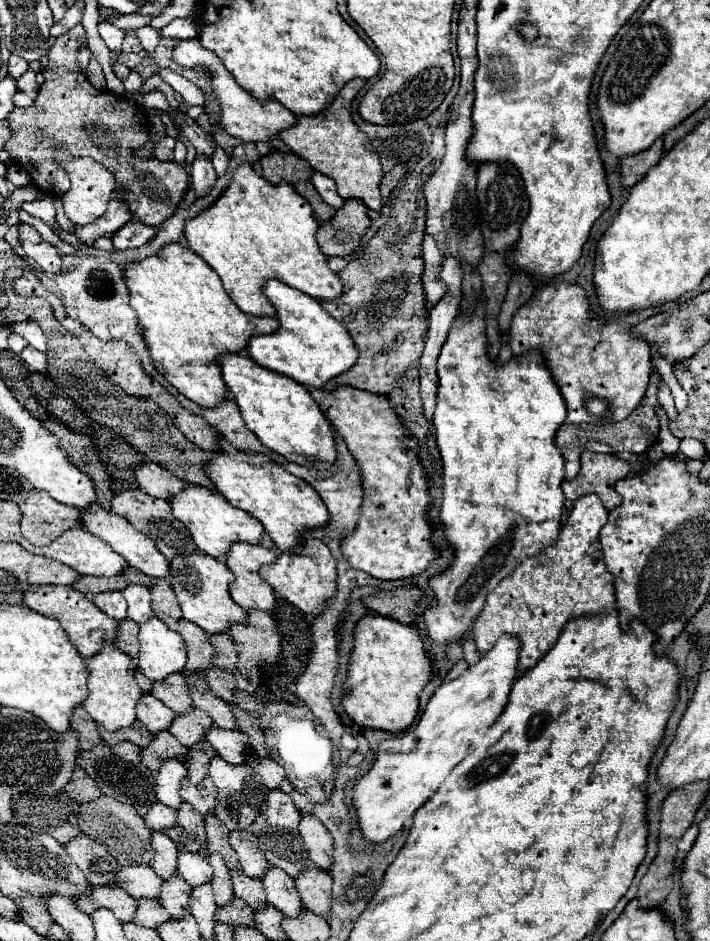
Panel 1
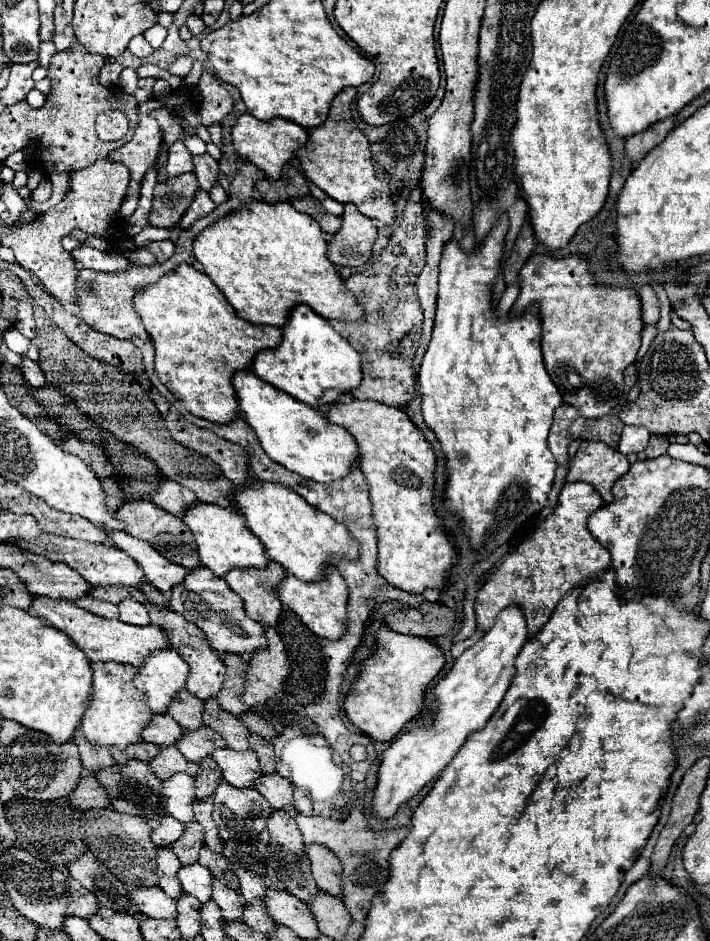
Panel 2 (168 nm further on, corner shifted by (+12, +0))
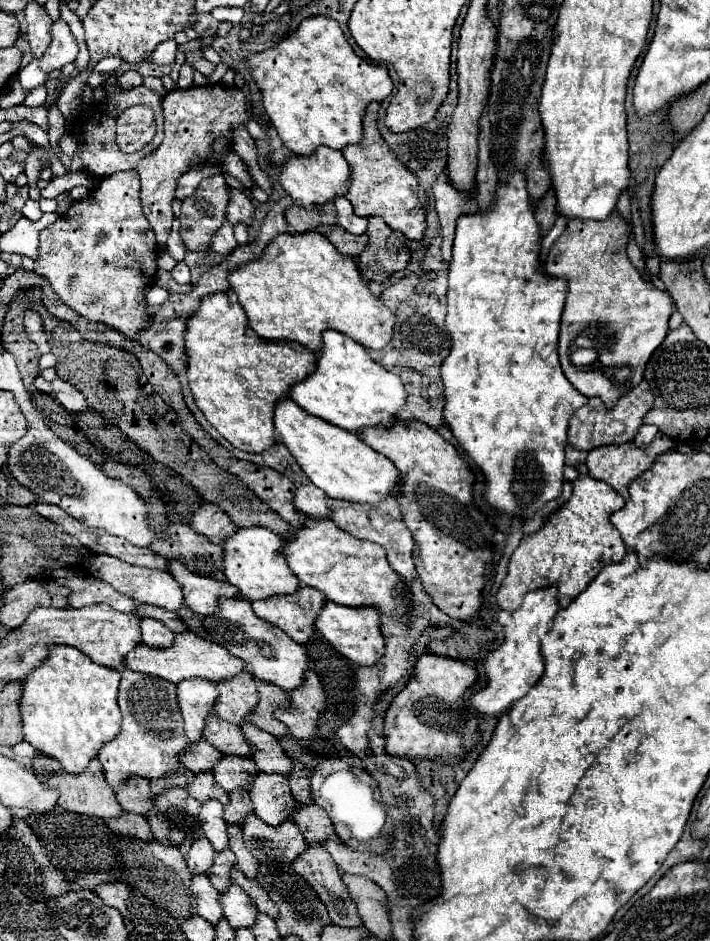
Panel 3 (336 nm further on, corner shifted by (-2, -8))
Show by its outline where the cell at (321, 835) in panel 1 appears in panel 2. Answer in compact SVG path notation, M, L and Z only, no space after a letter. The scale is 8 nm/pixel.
M305 845L305 855L311 861L311 873L319 885L321 891L341 895L339 887L339 875L341 875L341 863L337 861L335 853L329 851L325 845Z

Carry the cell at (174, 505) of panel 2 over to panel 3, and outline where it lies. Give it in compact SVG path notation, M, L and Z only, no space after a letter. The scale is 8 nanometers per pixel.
M205 503L197 509L197 513L191 517L191 527L199 535L205 535L209 541L219 545L237 533L237 525L229 519L229 515L213 503Z

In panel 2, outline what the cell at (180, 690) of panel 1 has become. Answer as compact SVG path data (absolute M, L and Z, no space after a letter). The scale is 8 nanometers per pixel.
M181 689L173 703L167 707L167 713L183 727L183 729L197 729L203 725L201 721L201 705L203 701L193 697L187 689Z

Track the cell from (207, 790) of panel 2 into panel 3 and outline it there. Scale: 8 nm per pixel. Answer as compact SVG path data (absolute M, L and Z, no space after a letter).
M237 789L235 793L229 795L229 805L225 805L227 823L243 825L245 817L251 813L253 813L253 803L249 799L249 793L245 793L243 789Z

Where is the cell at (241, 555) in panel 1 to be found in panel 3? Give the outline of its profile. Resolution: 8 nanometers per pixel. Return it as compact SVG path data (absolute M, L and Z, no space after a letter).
M299 587L299 593L293 593L291 597L269 597L267 601L253 601L251 605L253 605L253 611L257 617L283 629L293 641L307 645L315 633L315 617L319 615L319 611L325 603L327 603L327 597L323 597L323 593L309 589L309 587Z

